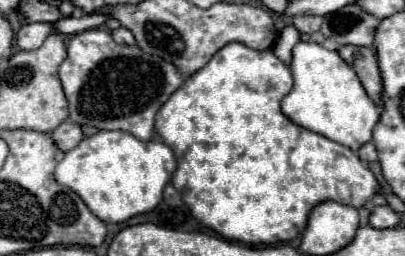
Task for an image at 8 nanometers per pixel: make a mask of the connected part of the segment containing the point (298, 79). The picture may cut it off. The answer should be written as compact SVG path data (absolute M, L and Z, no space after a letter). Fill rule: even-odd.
M299 42L293 48L293 60L289 64L293 74L293 90L283 98L283 114L301 128L323 134L325 138L339 142L357 152L371 140L373 126L379 120L379 106L367 96L361 80L337 52L331 52L315 42Z

